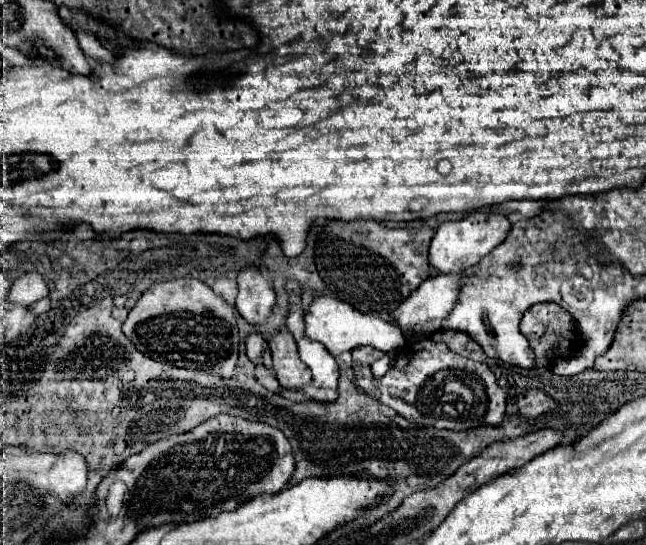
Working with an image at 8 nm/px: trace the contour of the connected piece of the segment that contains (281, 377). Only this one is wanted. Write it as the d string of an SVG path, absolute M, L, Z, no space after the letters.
M286 328L270 338L270 350L272 350L272 358L274 358L276 378L284 388L298 390L312 382L312 372L300 360L296 342Z

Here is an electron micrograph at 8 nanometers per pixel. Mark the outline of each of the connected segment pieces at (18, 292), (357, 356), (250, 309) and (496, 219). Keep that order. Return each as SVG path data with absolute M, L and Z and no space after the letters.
M26 272L26 274L22 274L20 278L14 280L8 298L10 298L12 302L30 306L30 304L34 304L36 300L48 296L48 292L50 292L50 290L48 290L48 284L46 284L46 280L42 278L42 274L38 274L38 272Z
M358 346L350 354L352 354L354 364L366 364L366 366L370 366L374 360L384 356L384 352L378 352L376 348L370 348L370 346Z
M246 268L238 274L236 310L250 326L264 324L276 304L276 294L261 271Z
M472 212L468 218L458 220L458 222L444 222L428 250L428 260L430 260L430 270L432 274L452 274L452 272L462 272L470 266L476 266L486 254L490 254L508 234L510 222L502 214L484 214L484 212Z

